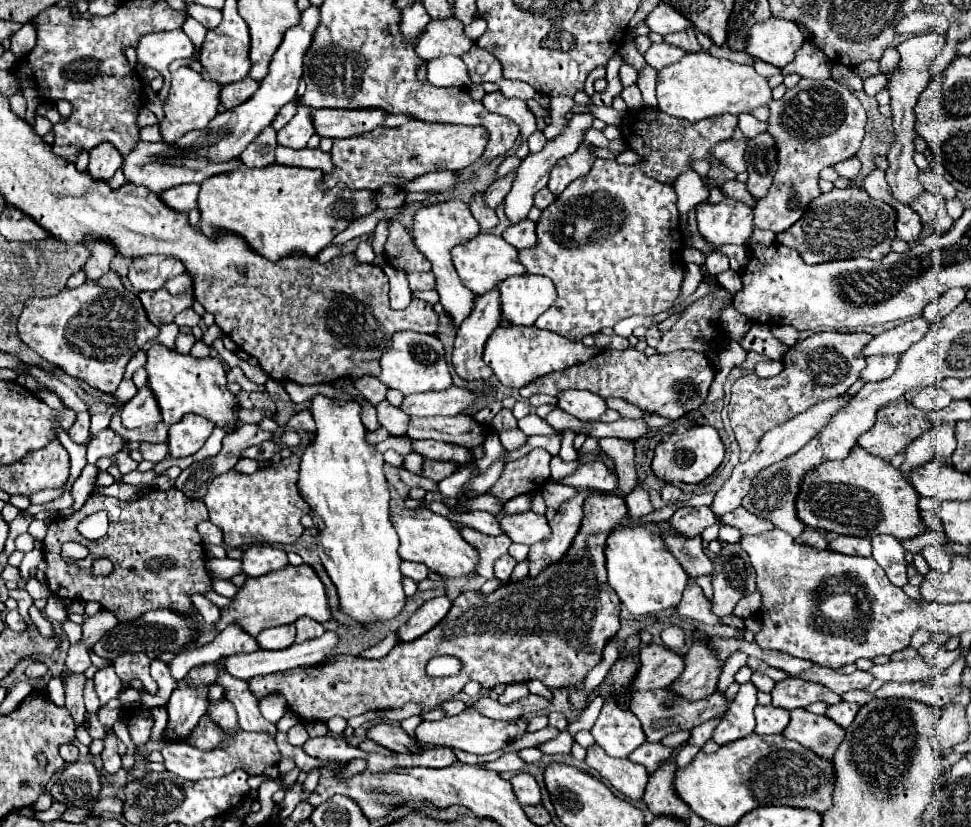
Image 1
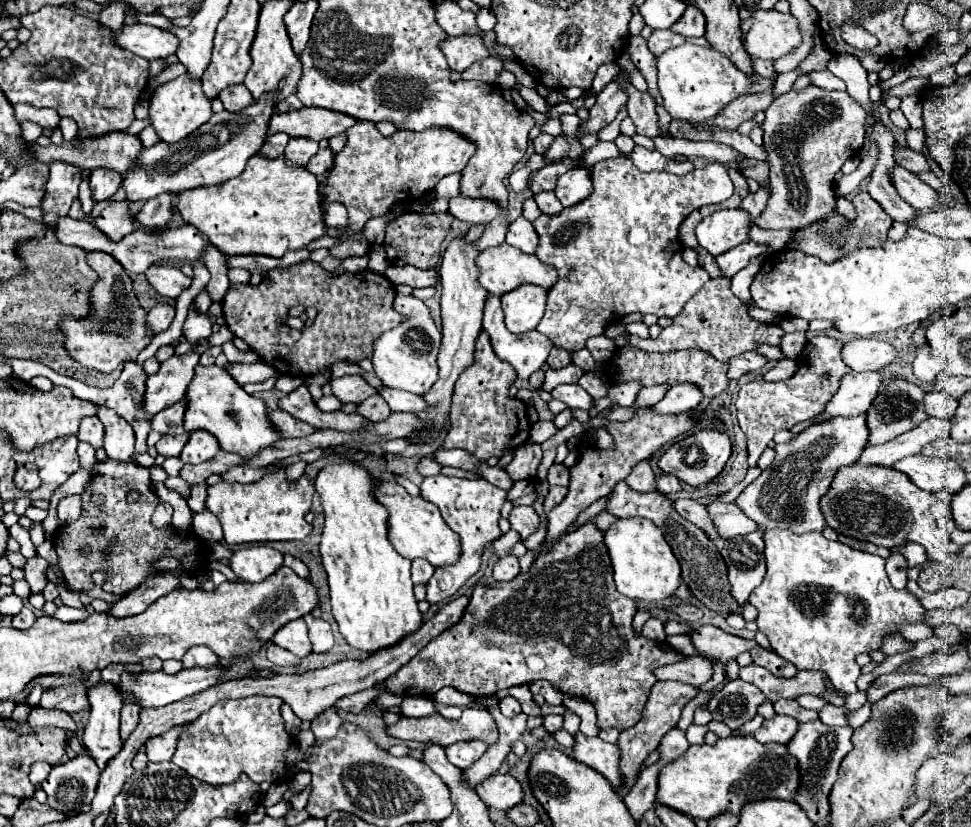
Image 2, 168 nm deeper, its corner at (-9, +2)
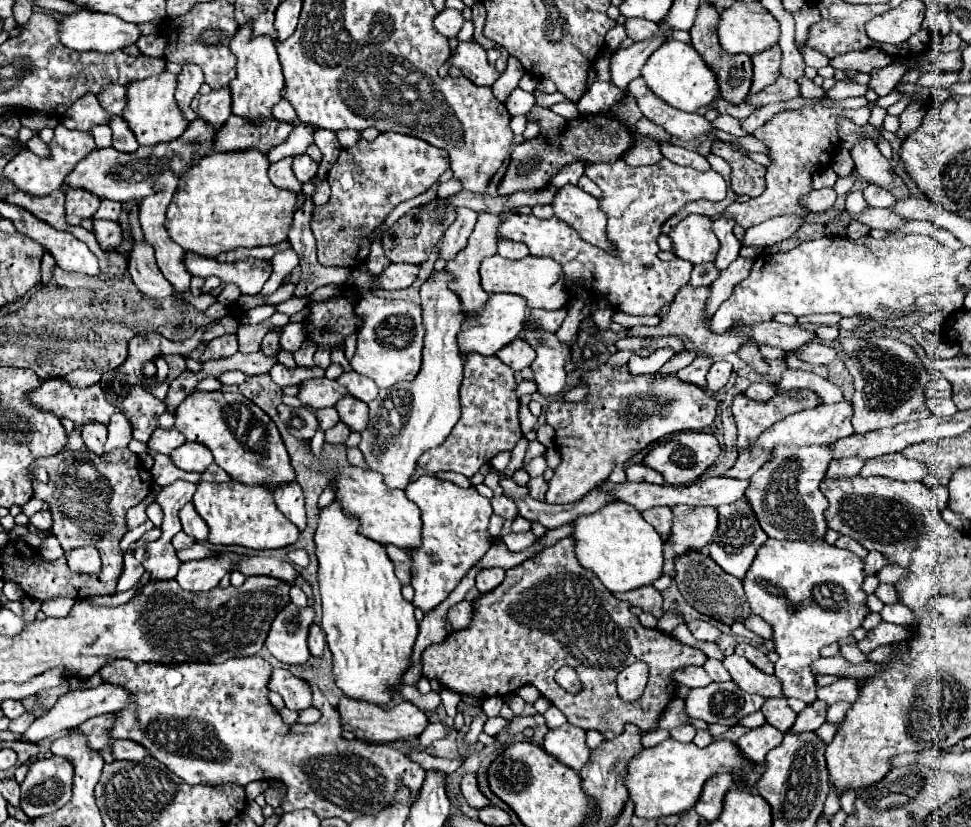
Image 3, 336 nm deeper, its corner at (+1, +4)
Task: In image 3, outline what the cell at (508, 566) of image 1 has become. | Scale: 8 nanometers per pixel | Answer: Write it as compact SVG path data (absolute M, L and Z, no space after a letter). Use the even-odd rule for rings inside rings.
M486 568L480 570L476 576L476 588L480 594L486 594L490 590L494 590L498 584L502 584L504 580L504 570L502 568Z

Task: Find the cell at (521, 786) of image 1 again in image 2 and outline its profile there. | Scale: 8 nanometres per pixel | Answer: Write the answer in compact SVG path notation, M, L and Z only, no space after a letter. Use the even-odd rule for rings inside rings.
M494 774L476 786L476 794L488 808L508 810L522 802L522 788L510 774Z

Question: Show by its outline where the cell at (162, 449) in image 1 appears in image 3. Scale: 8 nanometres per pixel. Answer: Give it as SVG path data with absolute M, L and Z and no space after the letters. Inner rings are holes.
M156 428L152 432L152 438L148 440L148 448L154 452L160 452L160 454L170 454L174 448L182 446L184 442L186 442L186 438L176 428L170 428L170 430Z

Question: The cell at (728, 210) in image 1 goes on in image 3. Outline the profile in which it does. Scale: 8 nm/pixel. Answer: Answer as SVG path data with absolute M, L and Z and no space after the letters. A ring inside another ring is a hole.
M702 214L686 216L672 232L674 254L682 260L690 260L692 264L710 262L716 258L720 250L720 242L712 230L712 218Z

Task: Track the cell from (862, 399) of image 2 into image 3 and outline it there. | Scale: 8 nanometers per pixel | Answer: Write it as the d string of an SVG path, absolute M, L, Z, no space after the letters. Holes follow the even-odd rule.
M844 398L840 400L838 404L820 404L818 408L814 410L802 410L802 412L796 412L792 416L786 416L784 420L780 420L778 424L774 424L772 428L768 428L758 442L750 444L750 452L740 452L736 464L726 472L726 476L730 478L750 478L768 458L770 458L770 452L778 446L778 444L794 444L794 446L802 446L802 444L830 444L830 442L836 442L844 436L850 436L854 430L852 430L852 404Z

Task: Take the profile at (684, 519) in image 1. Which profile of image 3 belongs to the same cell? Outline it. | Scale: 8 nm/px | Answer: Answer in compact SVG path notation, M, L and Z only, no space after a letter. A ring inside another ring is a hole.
M660 506L660 508L652 508L652 510L644 510L642 516L656 528L656 532L664 538L666 534L670 534L670 528L672 528L672 510L666 508L666 506Z

